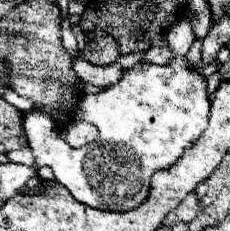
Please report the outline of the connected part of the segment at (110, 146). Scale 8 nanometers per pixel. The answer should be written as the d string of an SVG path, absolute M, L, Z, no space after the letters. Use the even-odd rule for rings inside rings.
M175 23L175 27L167 31L169 49L175 53L171 63L163 67L135 65L125 71L119 83L81 99L73 119L86 120L99 127L99 137L85 147L71 147L57 135L49 115L29 111L23 119L23 127L37 167L49 165L55 179L63 183L79 203L89 207L129 211L143 203L149 195L153 171L175 163L183 149L195 143L209 121L207 79L189 67L185 59L191 39L193 31L189 23Z

